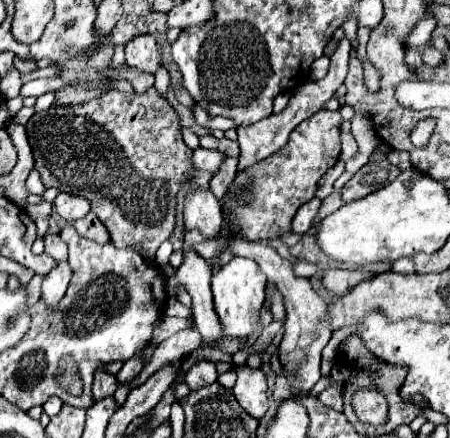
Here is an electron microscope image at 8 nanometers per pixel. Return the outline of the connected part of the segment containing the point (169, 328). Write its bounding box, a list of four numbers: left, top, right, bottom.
[152,317,192,343]

